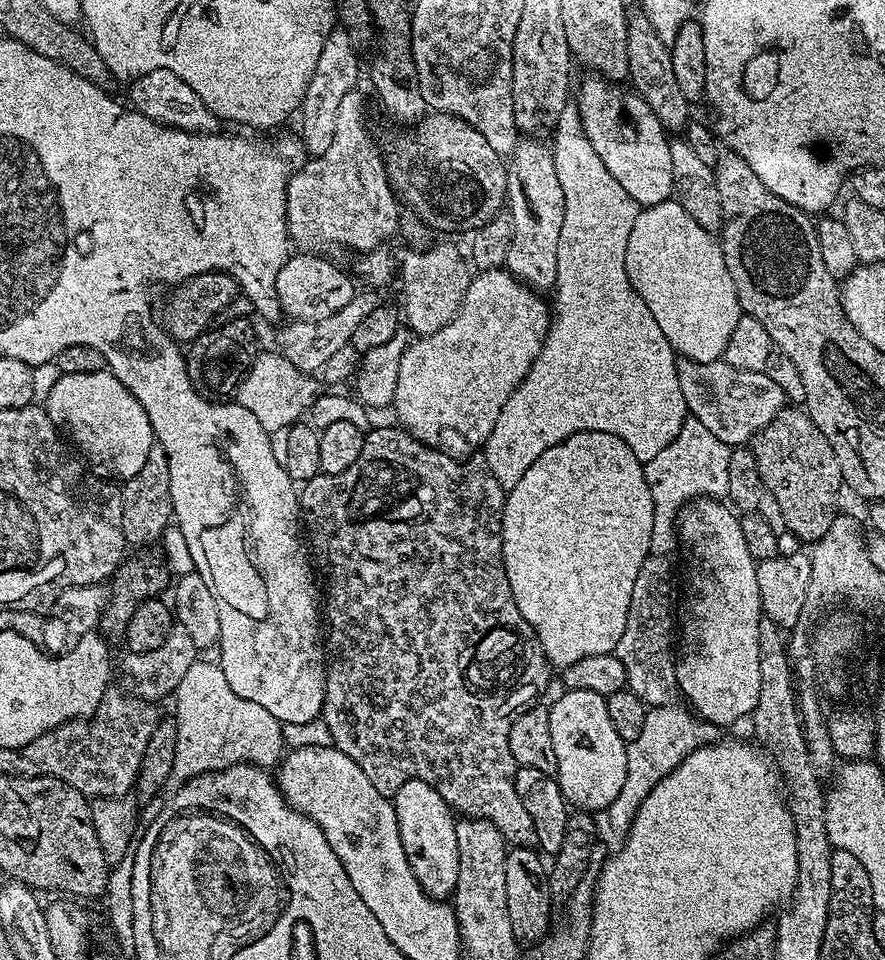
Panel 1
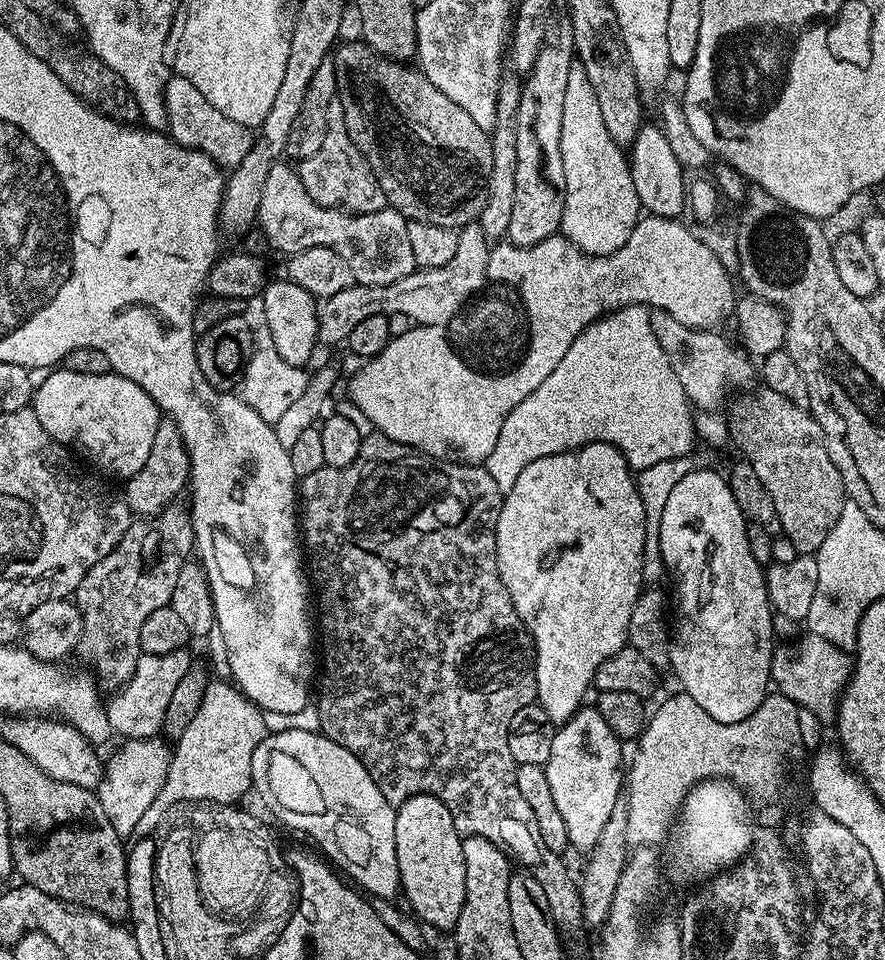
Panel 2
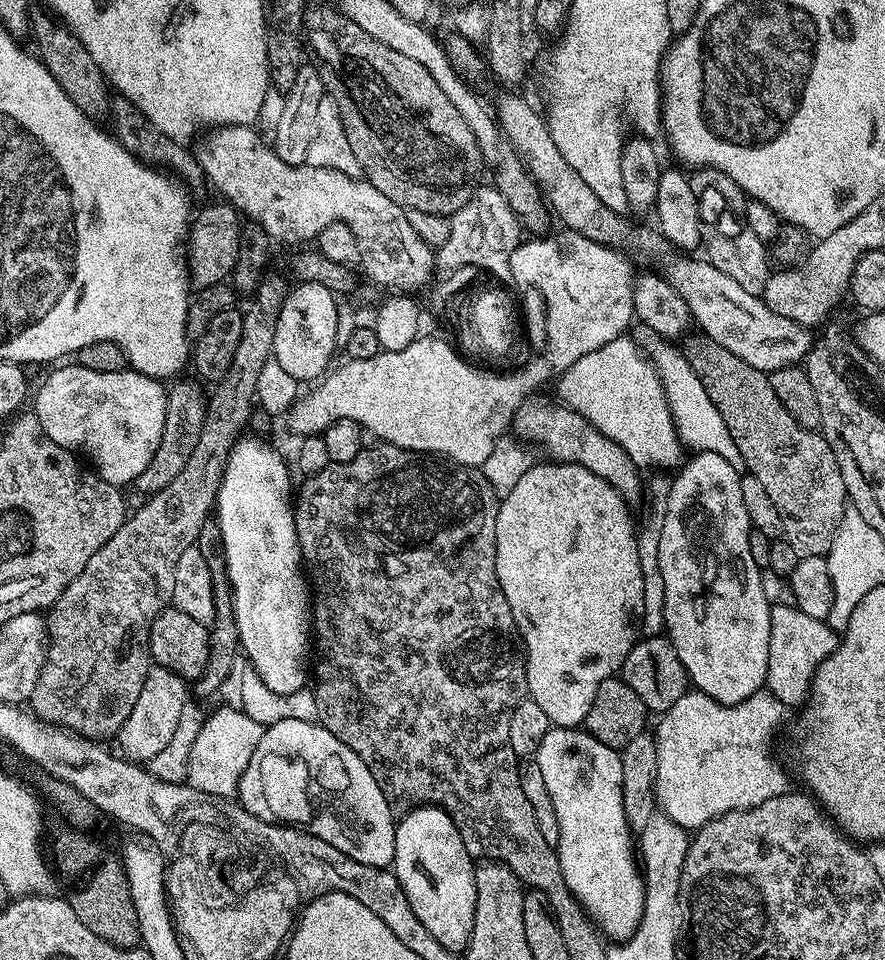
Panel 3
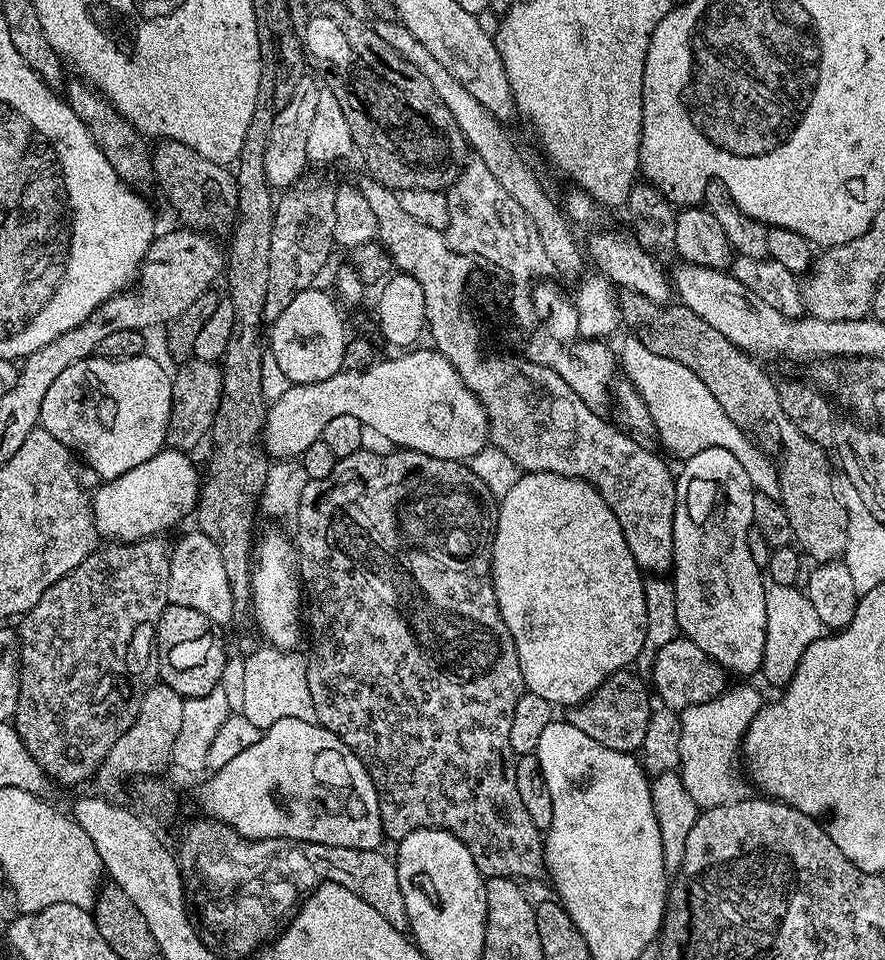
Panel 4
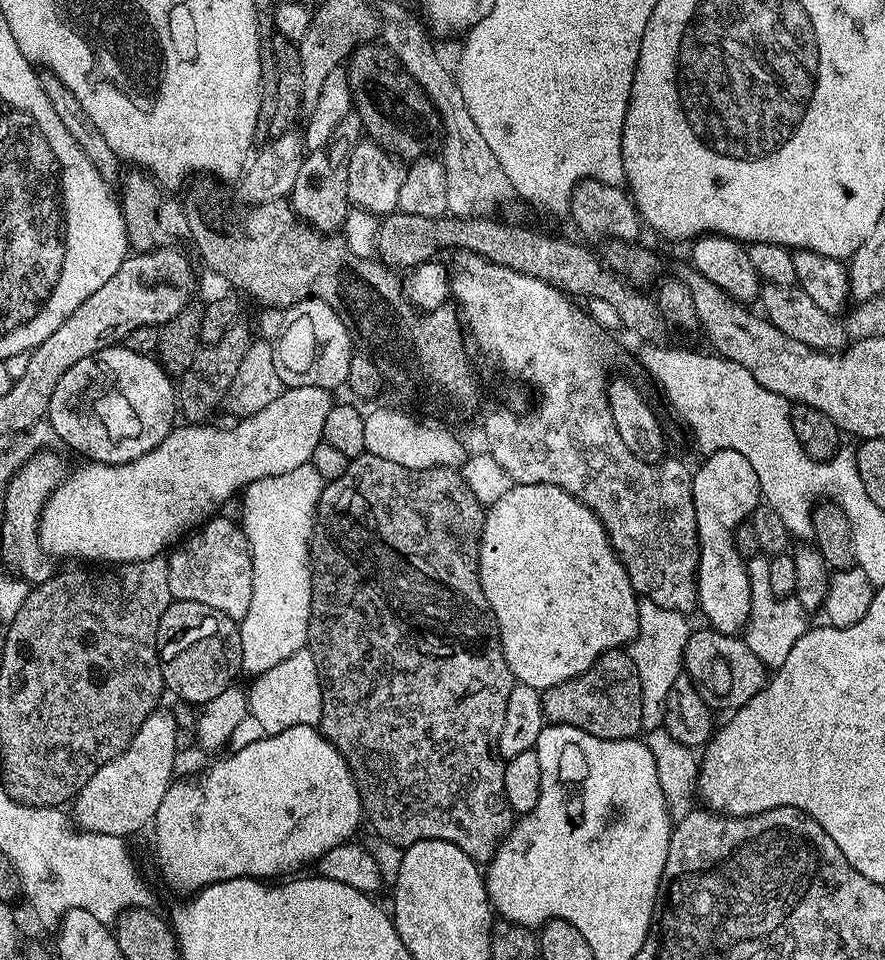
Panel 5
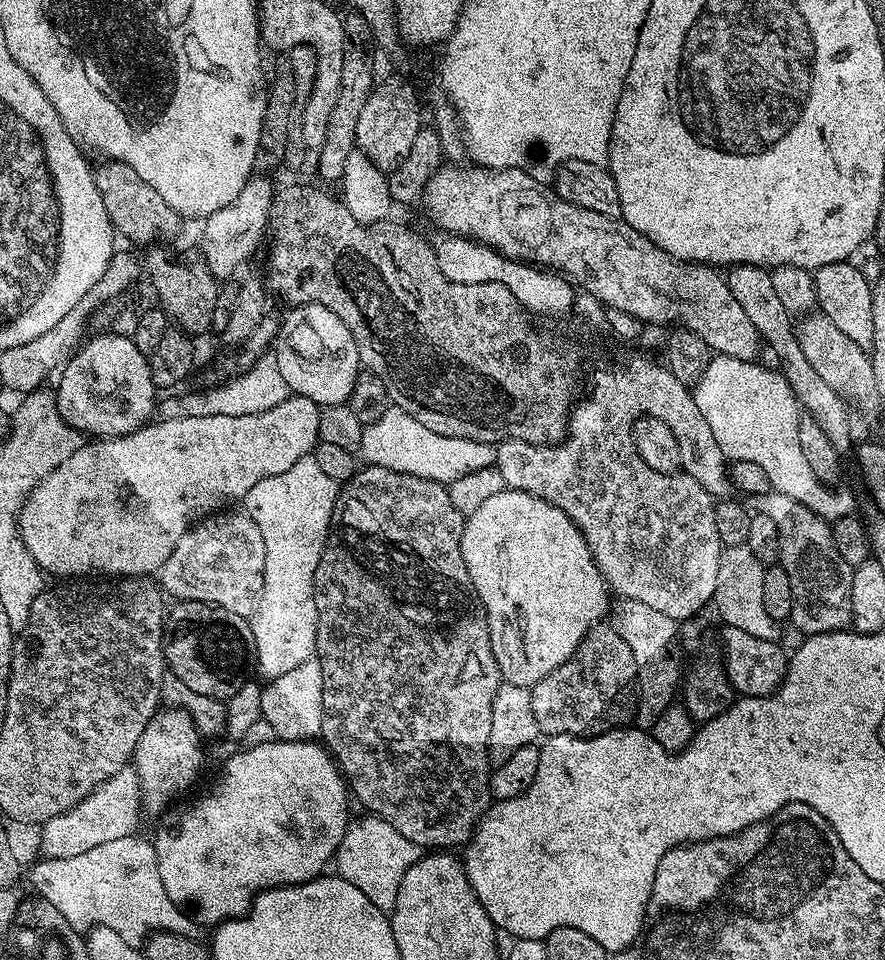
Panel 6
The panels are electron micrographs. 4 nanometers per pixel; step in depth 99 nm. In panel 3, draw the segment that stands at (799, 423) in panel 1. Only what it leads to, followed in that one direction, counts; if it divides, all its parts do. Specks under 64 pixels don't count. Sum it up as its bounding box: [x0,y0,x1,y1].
[682,335,849,557]

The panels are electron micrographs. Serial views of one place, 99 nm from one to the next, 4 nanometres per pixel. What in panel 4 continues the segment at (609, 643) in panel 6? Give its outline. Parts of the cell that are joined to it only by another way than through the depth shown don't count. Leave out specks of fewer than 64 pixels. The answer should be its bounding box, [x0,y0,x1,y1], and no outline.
[567,670,654,753]

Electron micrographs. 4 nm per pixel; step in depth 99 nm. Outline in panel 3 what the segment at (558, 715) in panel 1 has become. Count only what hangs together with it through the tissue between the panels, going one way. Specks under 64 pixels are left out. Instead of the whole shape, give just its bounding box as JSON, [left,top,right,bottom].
[534,726,644,942]

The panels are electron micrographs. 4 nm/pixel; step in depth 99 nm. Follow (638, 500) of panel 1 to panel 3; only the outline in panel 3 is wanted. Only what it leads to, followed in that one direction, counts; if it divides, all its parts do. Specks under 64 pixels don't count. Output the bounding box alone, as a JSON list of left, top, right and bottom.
[496,462,644,728]

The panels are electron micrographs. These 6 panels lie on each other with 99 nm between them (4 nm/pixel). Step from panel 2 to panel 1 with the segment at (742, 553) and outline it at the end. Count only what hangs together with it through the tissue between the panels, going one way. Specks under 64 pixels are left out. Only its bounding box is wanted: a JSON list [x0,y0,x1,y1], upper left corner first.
[676,498,764,726]

